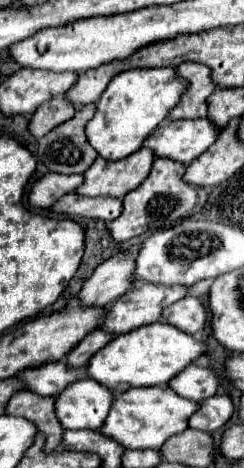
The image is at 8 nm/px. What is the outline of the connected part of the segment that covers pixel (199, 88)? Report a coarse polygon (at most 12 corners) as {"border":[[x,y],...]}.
{"border":[[180,64],[188,82],[170,120],[206,118],[206,98],[216,90],[204,64]]}

